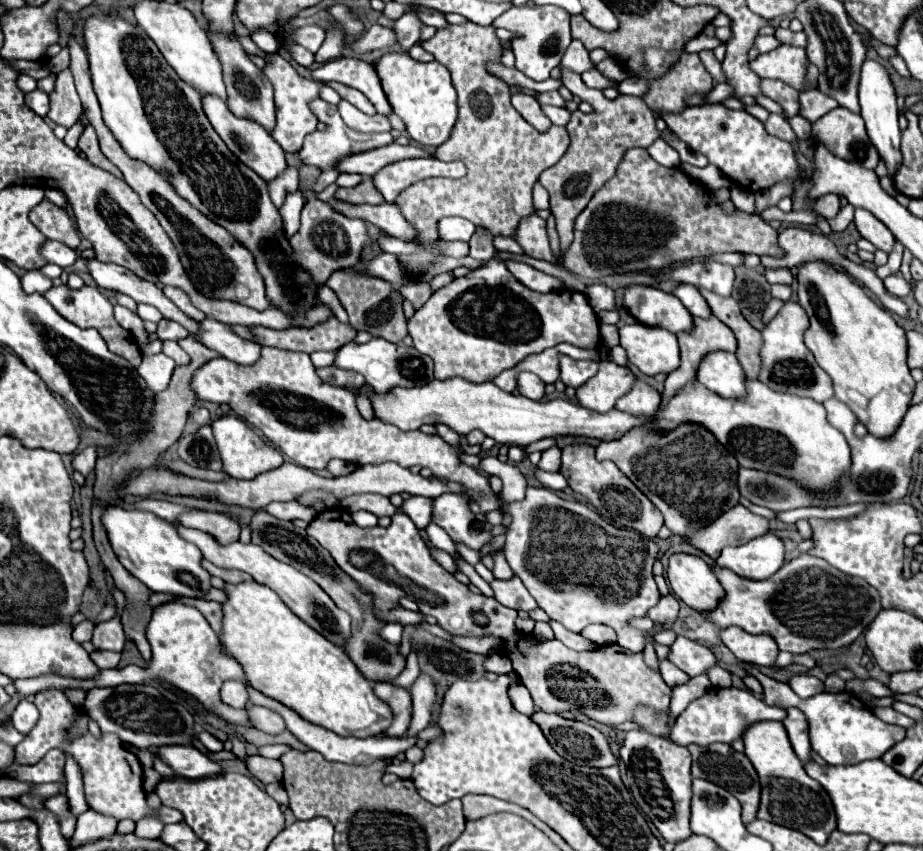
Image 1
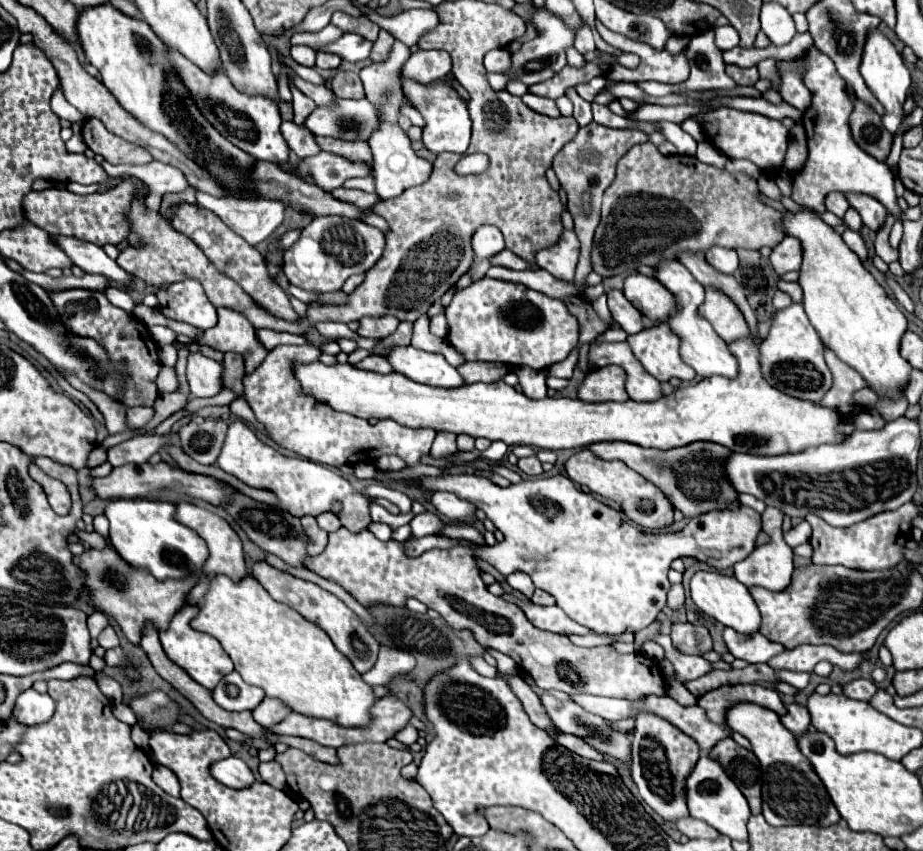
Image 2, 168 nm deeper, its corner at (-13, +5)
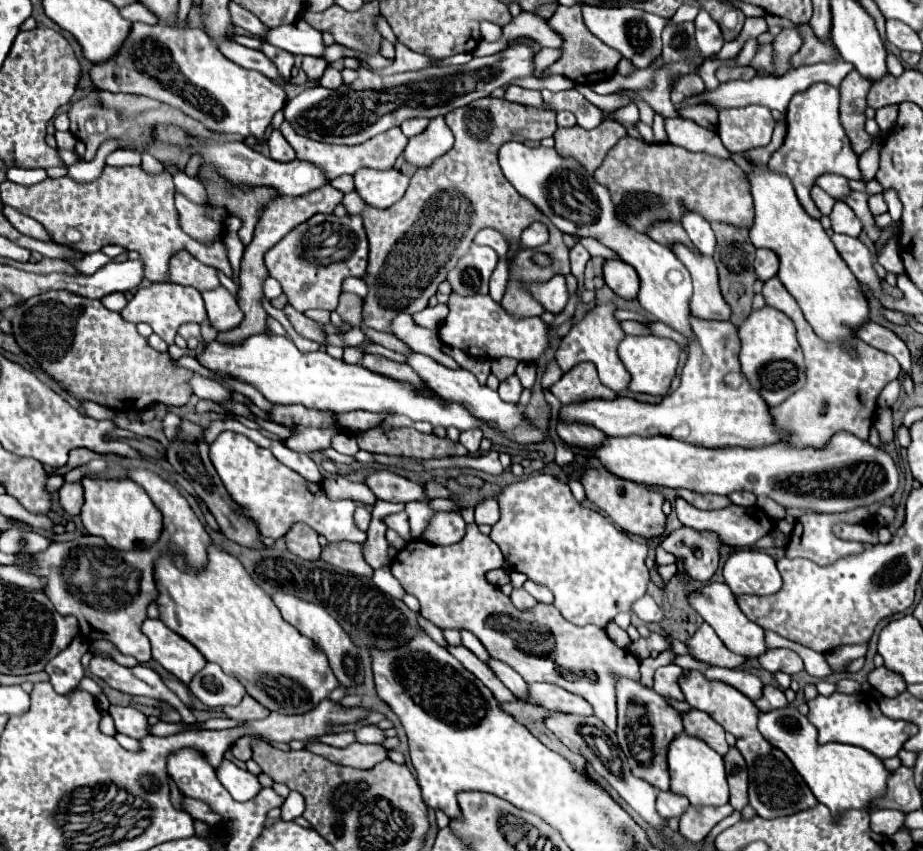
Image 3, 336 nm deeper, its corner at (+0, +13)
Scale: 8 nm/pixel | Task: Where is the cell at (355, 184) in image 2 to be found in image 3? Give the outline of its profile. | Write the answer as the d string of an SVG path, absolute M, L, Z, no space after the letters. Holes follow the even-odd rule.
M342 175L342 177L332 179L330 185L336 187L336 189L340 189L340 191L344 191L344 193L348 193L348 191L354 189L354 179L352 179L352 175Z

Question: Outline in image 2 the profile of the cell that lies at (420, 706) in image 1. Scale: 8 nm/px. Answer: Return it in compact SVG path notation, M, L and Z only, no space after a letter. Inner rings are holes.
M407 725L407 727L403 727L401 731L397 731L397 735L395 735L395 739L399 741L399 743L403 743L403 745L411 745L411 743L415 743L417 741L417 737L419 737L419 733L417 733L417 729L415 727L411 727L411 725Z

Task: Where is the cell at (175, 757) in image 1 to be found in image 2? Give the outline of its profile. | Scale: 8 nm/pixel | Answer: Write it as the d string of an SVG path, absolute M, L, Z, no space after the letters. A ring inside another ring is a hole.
M227 757L223 761L217 761L211 765L211 775L223 783L225 787L231 787L231 789L245 789L245 787L251 787L255 779L255 775L251 773L251 769L239 759L239 757Z

